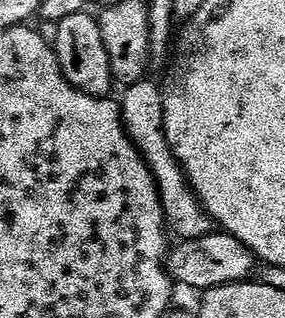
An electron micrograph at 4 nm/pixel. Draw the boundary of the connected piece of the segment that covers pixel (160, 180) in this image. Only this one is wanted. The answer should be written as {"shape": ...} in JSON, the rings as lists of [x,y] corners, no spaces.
{"shape":[[[143,79],[127,86],[123,93],[123,97],[120,97],[122,123],[126,126],[126,133],[130,140],[141,147],[142,157],[154,175],[154,184],[158,186],[158,198],[162,200],[162,211],[166,215],[167,226],[172,230],[173,236],[175,233],[175,238],[187,241],[208,235],[212,232],[210,217],[191,189],[186,173],[174,158],[170,146],[163,143],[166,135],[162,103],[163,90],[159,85],[157,87],[156,84],[150,82],[150,79]]]}

